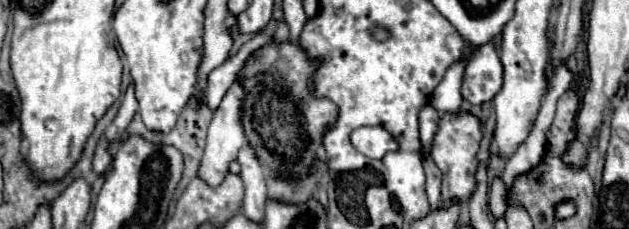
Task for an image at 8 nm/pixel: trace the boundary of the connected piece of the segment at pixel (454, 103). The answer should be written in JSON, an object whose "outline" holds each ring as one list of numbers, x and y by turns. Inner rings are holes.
{"outline":[[455,63,449,67,449,71,445,73,445,77,441,79,441,83,435,87,433,91,433,99,431,105,439,111,459,111,463,97,461,97,461,79,463,79,463,71,465,67,461,63]]}

